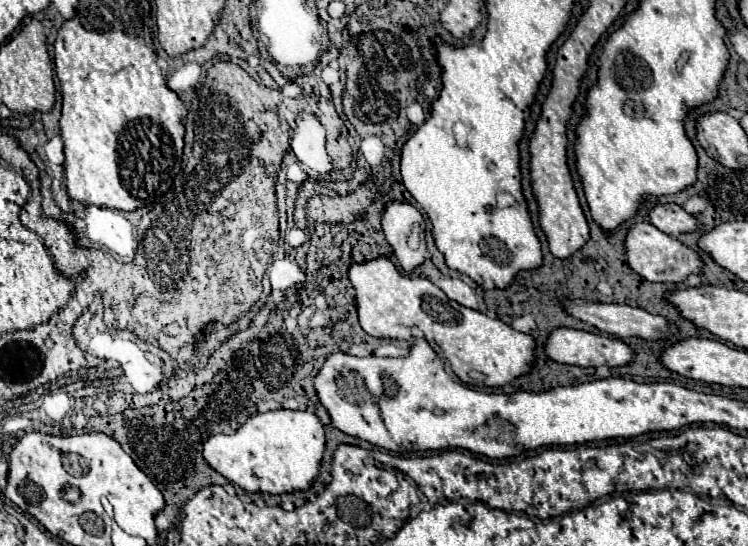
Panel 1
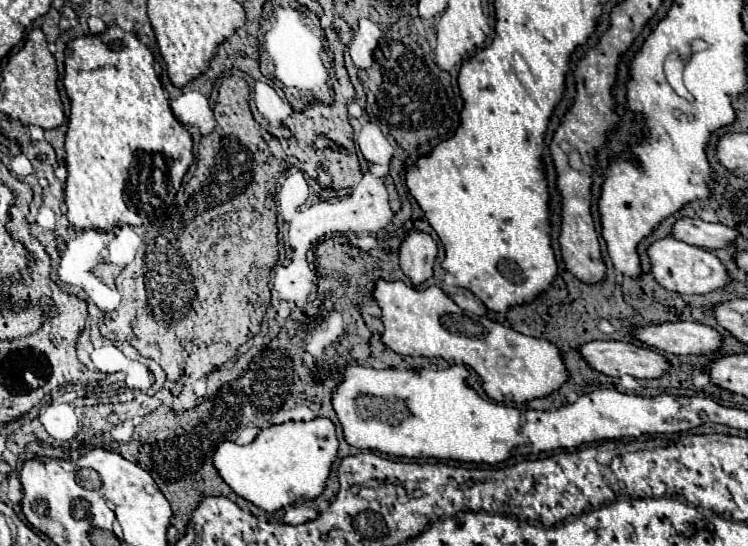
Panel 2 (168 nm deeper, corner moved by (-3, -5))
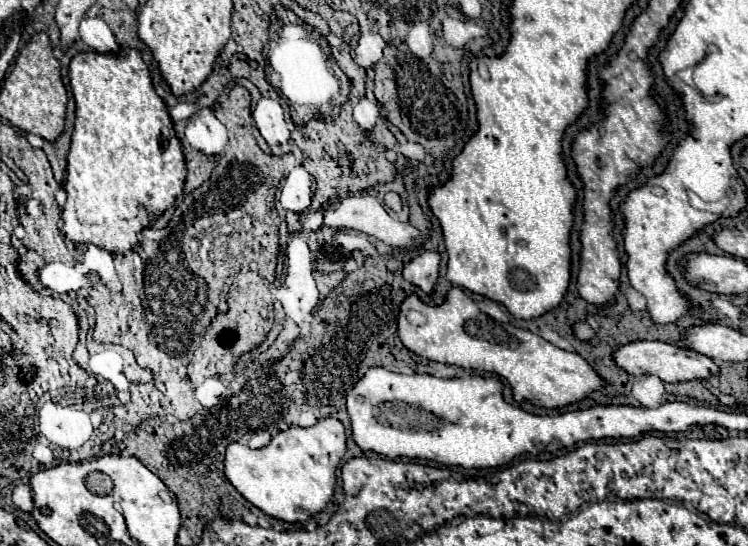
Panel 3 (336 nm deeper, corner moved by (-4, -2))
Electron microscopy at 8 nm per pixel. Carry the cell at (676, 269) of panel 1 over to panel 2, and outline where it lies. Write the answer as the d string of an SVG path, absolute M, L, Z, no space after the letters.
M665 237L665 239L655 241L647 249L647 255L649 255L651 273L653 273L655 281L669 291L677 291L681 295L683 293L709 293L709 291L721 289L723 285L729 283L729 275L727 275L725 267L713 253L709 253L701 247L693 247L683 241L677 241L675 237Z

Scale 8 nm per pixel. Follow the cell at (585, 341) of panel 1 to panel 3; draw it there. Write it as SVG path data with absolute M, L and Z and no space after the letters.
M632 342L622 346L616 354L614 354L616 364L626 370L628 374L634 376L642 376L642 374L652 374L658 376L662 382L686 382L686 380L704 380L710 376L716 376L720 372L718 364L714 364L712 358L694 352L690 348L682 348L676 344L666 344L666 342Z

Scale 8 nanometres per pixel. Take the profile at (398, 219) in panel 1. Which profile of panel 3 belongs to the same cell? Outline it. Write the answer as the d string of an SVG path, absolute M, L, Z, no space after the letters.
M424 252L410 264L406 264L402 274L410 284L418 286L426 294L432 294L438 280L438 270L440 270L440 254Z

